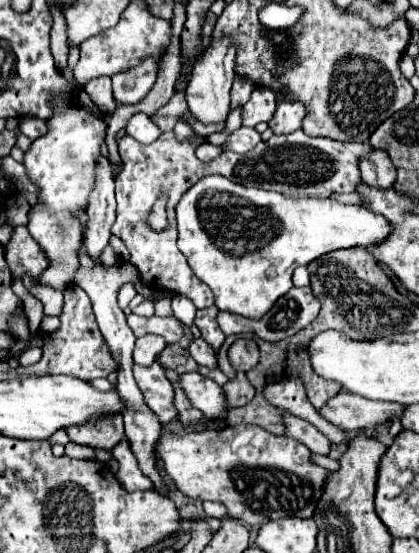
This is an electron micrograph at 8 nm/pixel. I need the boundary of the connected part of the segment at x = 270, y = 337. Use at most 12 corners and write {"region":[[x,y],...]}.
{"region":[[292,286],[262,320],[220,312],[226,336],[278,342],[318,316],[310,286]]}

